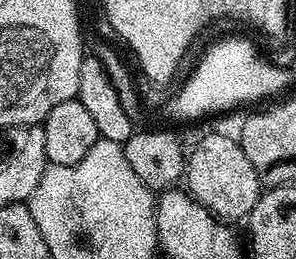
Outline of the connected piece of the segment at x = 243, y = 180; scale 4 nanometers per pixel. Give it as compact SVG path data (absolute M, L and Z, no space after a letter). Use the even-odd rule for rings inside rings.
M207 134L192 150L190 147L185 158L185 186L192 198L228 224L235 224L238 218L239 221L246 219L261 193L261 183L253 164L249 164L238 141L227 134Z

